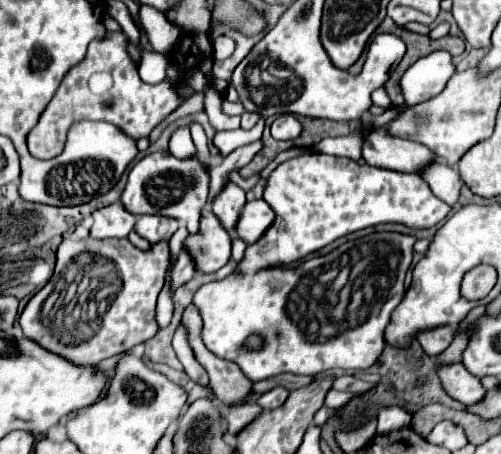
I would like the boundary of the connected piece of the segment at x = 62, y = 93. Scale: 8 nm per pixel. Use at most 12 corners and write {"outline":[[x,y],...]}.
{"outline":[[123,32],[89,44],[27,146],[59,156],[71,124],[133,140],[185,102],[179,80],[145,84]]}

